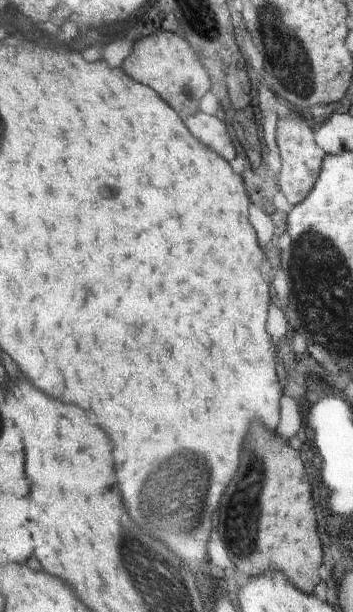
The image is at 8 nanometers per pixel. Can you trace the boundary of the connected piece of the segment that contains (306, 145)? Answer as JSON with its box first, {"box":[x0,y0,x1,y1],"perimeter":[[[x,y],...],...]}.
{"box":[274,111,326,206],"perimeter":[[[294,111],[287,117],[279,117],[276,125],[276,142],[281,158],[281,170],[274,176],[274,187],[282,191],[287,201],[293,206],[304,201],[312,191],[312,187],[319,181],[320,171],[323,169],[326,153],[316,142],[316,135],[307,127],[303,115]]]}

